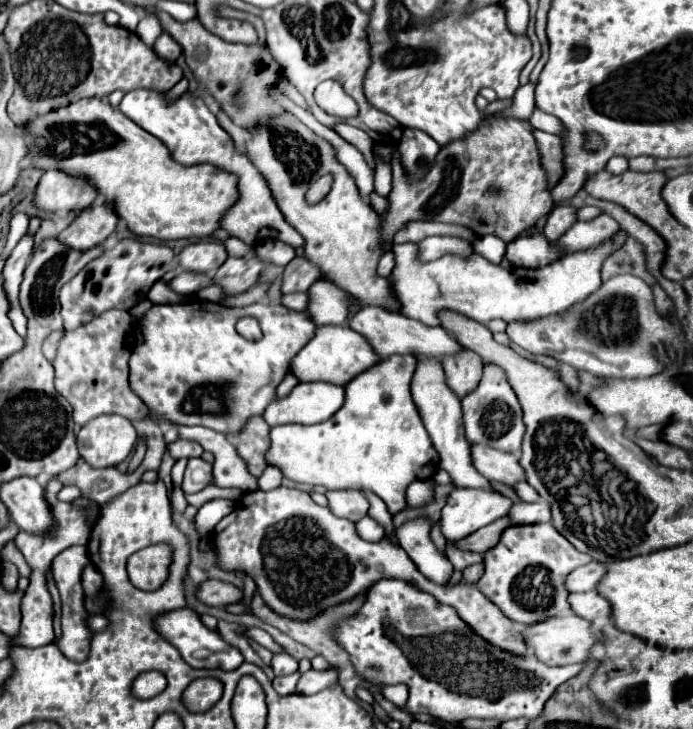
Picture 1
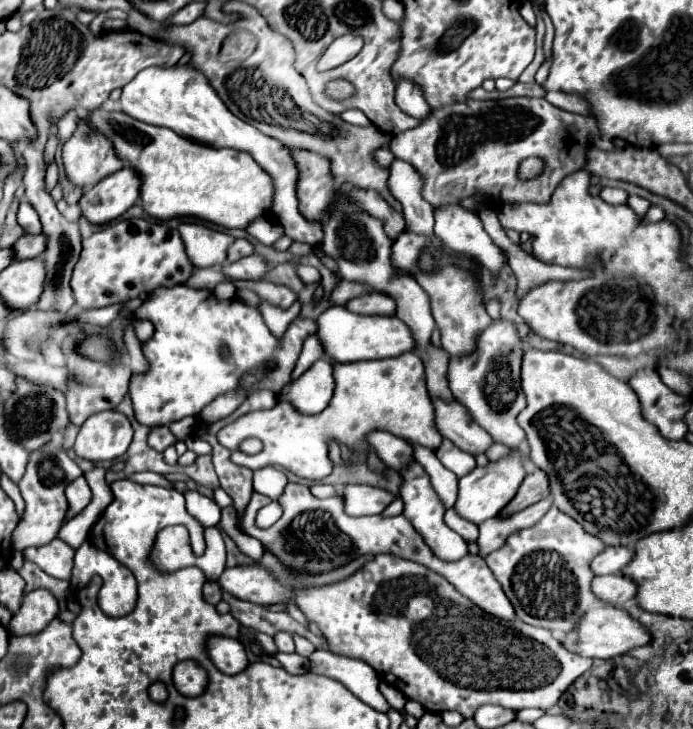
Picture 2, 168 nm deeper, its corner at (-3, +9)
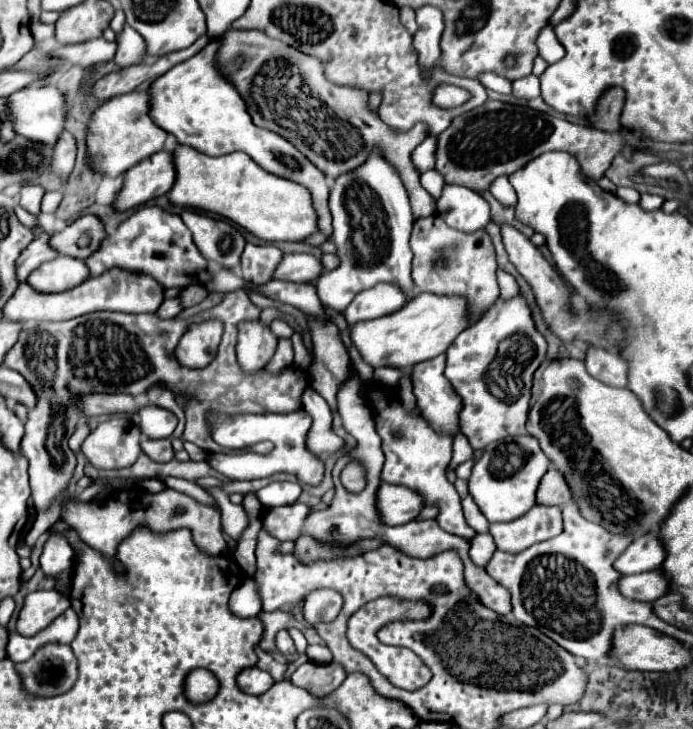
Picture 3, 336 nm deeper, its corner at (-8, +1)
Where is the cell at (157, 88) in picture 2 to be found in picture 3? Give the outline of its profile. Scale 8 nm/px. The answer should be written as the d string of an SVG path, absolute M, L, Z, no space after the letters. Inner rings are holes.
M220 38L210 40L196 56L190 60L174 66L164 76L160 76L152 84L152 110L150 116L156 120L158 126L162 126L166 132L176 136L176 140L184 146L192 146L208 156L222 156L230 152L246 152L252 160L258 162L264 170L300 182L312 192L312 198L316 202L318 210L318 226L320 232L332 234L330 224L330 210L328 210L328 186L326 176L296 150L286 138L280 138L280 134L272 134L270 130L260 130L246 106L244 98L238 94L236 86L218 70L216 64L216 52L220 48ZM284 158L290 158L296 166L288 166Z

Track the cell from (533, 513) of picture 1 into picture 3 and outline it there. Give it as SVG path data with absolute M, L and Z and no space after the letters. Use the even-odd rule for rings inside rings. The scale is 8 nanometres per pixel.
M536 504L516 522L494 522L488 530L498 550L516 554L528 546L554 538L562 532L562 510L558 506Z

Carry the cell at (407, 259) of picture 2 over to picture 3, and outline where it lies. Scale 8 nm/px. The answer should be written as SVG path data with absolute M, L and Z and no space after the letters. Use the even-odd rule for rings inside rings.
M430 214L428 218L414 222L410 248L414 252L412 280L418 292L466 296L470 302L472 320L482 318L488 306L500 296L496 282L496 250L486 230L478 230L476 234L462 234L460 230L452 230L440 218L440 214Z

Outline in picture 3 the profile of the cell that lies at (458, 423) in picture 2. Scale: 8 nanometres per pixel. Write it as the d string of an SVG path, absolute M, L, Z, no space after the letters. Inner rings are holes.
M440 354L428 362L418 362L410 370L416 404L422 416L432 424L434 430L454 436L458 432L460 396L452 390L452 384L444 378L446 356Z

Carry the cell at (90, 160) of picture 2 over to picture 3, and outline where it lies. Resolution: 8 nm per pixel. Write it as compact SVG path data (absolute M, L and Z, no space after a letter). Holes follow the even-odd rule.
M146 88L142 92L130 92L130 94L118 96L106 102L104 106L100 106L92 114L90 134L88 134L88 156L94 158L98 152L102 152L104 158L96 166L96 170L100 174L108 174L116 178L122 172L136 166L140 160L162 150L166 138L168 138L168 132L160 130L156 122L152 122L150 118L150 88Z

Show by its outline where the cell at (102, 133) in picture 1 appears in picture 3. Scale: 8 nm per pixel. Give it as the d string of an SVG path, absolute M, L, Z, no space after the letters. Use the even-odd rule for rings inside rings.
M182 144L174 152L176 182L170 192L172 204L218 214L266 242L302 242L318 232L318 214L308 188L262 170L248 154L232 152L214 158Z

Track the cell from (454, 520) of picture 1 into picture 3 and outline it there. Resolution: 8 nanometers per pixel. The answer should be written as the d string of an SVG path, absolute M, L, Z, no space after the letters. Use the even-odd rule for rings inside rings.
M526 434L516 438L502 438L500 442L486 446L482 458L474 462L470 476L470 494L488 522L510 522L526 514L536 504L536 490L548 468L548 456L540 450L534 436Z

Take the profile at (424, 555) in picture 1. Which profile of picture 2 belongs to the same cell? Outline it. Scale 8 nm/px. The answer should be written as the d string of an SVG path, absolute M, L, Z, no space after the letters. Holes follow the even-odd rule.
M413 462L413 468L401 470L401 476L405 480L401 486L401 498L405 502L403 516L411 522L411 526L415 526L415 530L419 530L419 534L423 534L423 540L427 542L427 546L431 546L431 552L437 558L441 558L443 562L457 562L459 558L463 558L467 554L467 544L463 542L463 538L459 534L455 534L451 528L445 526L445 522L443 522L445 508L443 508L439 496L435 494L435 490L431 488L427 472L417 462Z

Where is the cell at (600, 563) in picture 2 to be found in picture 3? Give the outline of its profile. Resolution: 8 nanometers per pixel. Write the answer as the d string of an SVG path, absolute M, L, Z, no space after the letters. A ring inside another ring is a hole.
M658 532L644 534L636 538L616 560L616 570L622 574L640 574L648 570L656 570L662 566L666 558L664 544L658 536Z

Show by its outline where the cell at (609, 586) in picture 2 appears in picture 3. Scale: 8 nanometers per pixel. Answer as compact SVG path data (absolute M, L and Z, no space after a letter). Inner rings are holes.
M658 568L658 570L650 570L650 572L640 572L634 576L624 576L620 580L618 588L630 600L654 602L670 590L670 582L664 576L664 572Z

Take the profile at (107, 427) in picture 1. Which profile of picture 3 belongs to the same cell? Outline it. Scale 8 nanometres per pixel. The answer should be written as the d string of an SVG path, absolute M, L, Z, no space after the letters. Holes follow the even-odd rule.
M110 418L88 434L82 452L96 468L132 466L142 452L140 428L128 418Z

